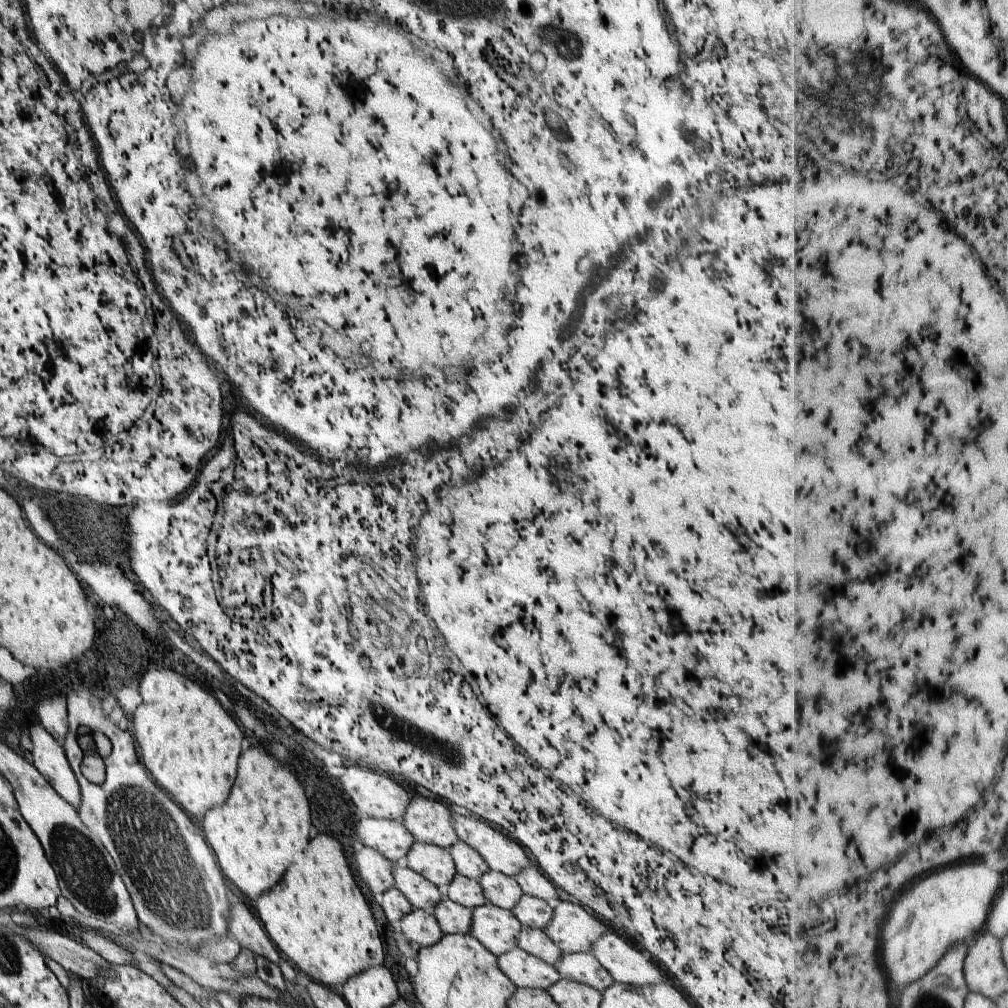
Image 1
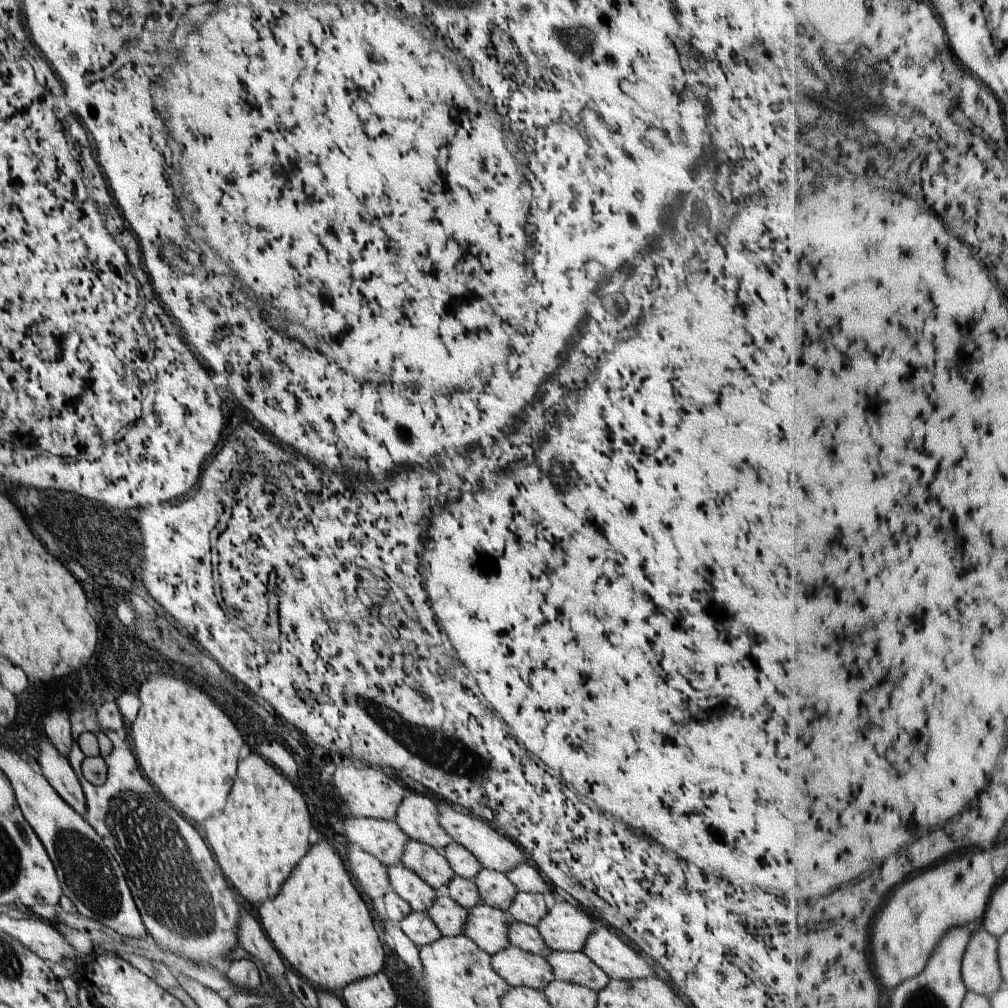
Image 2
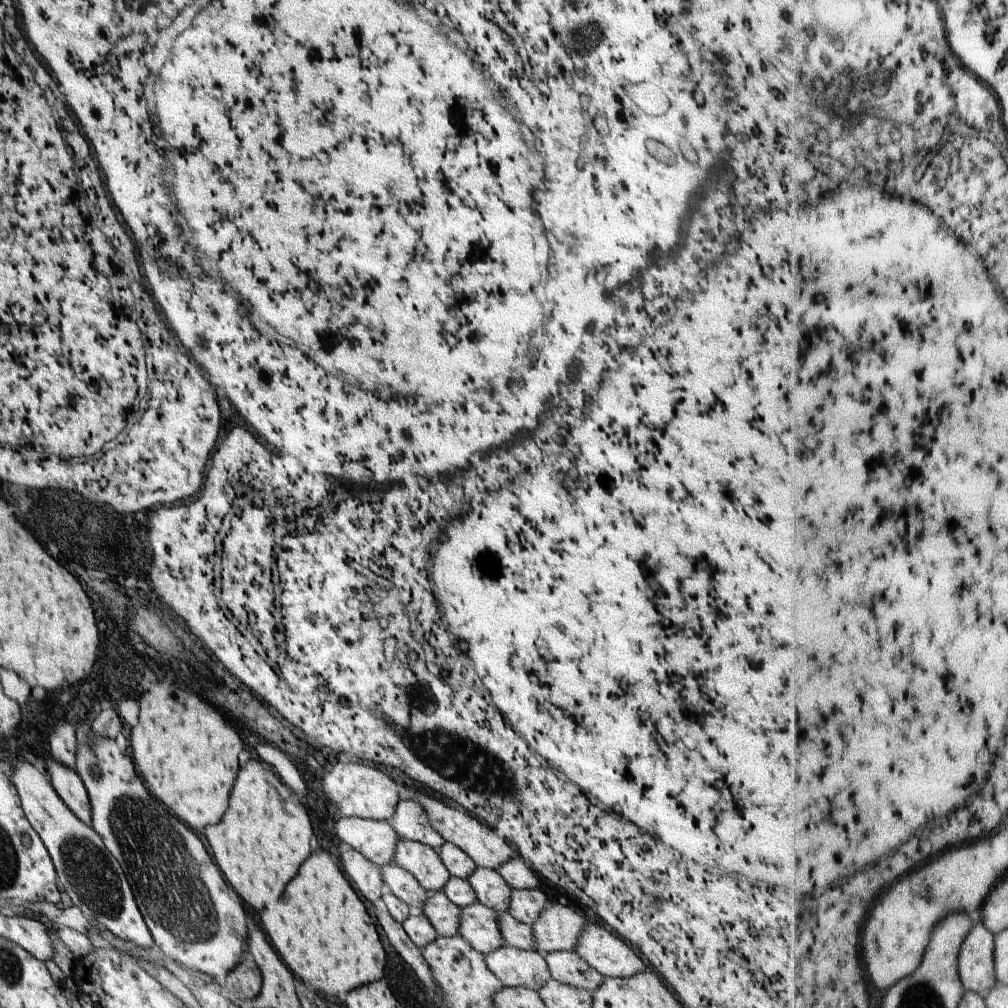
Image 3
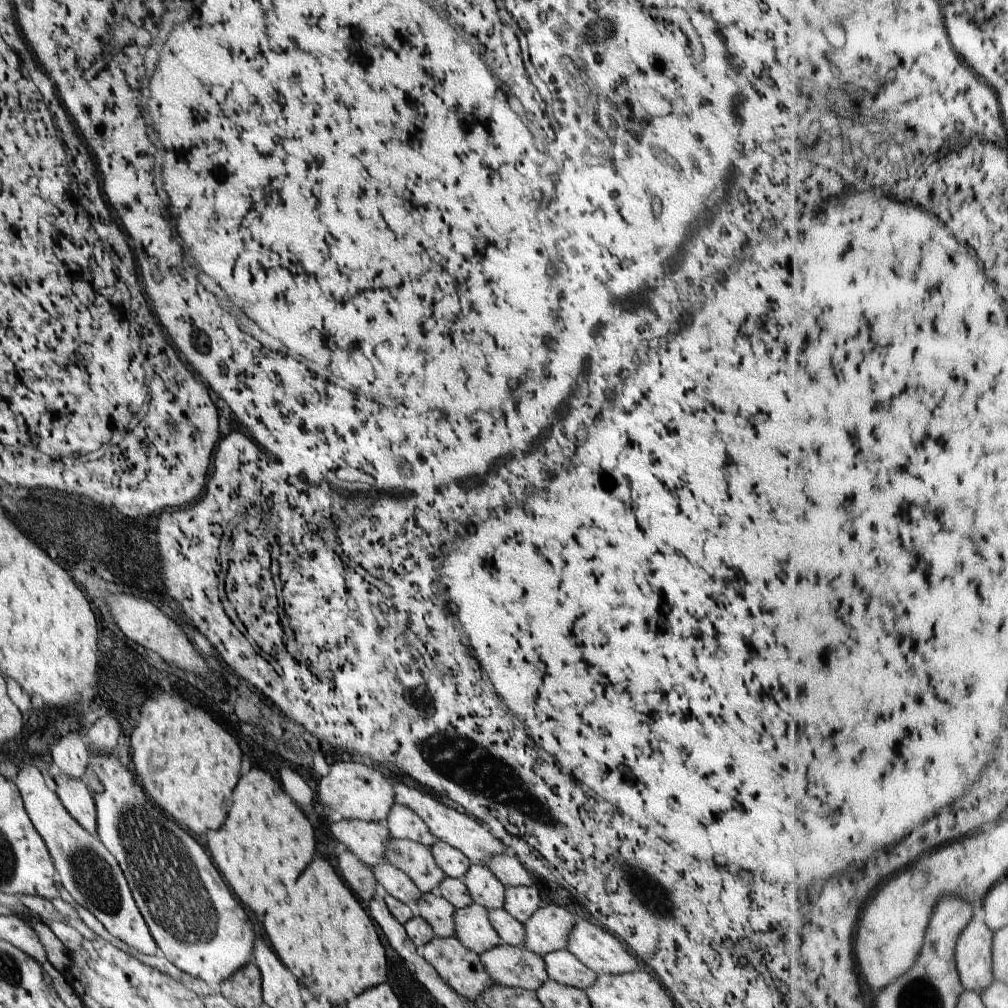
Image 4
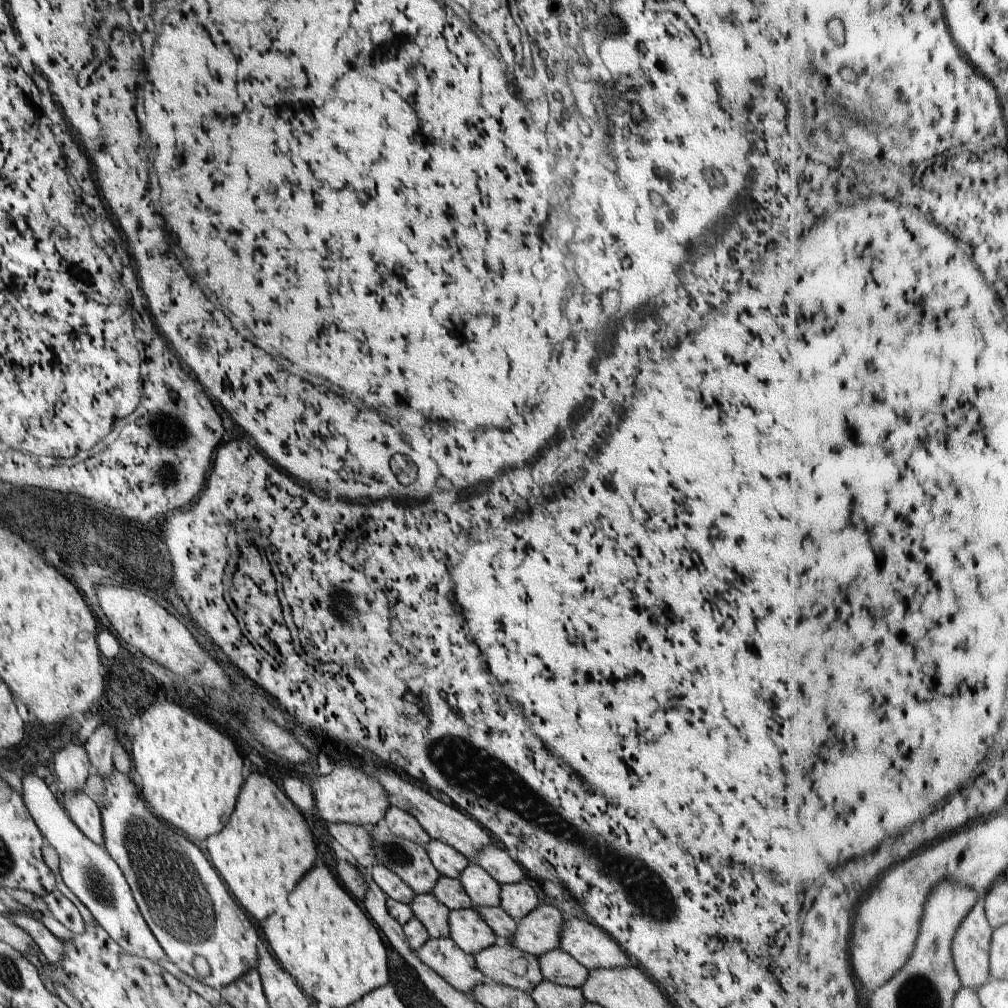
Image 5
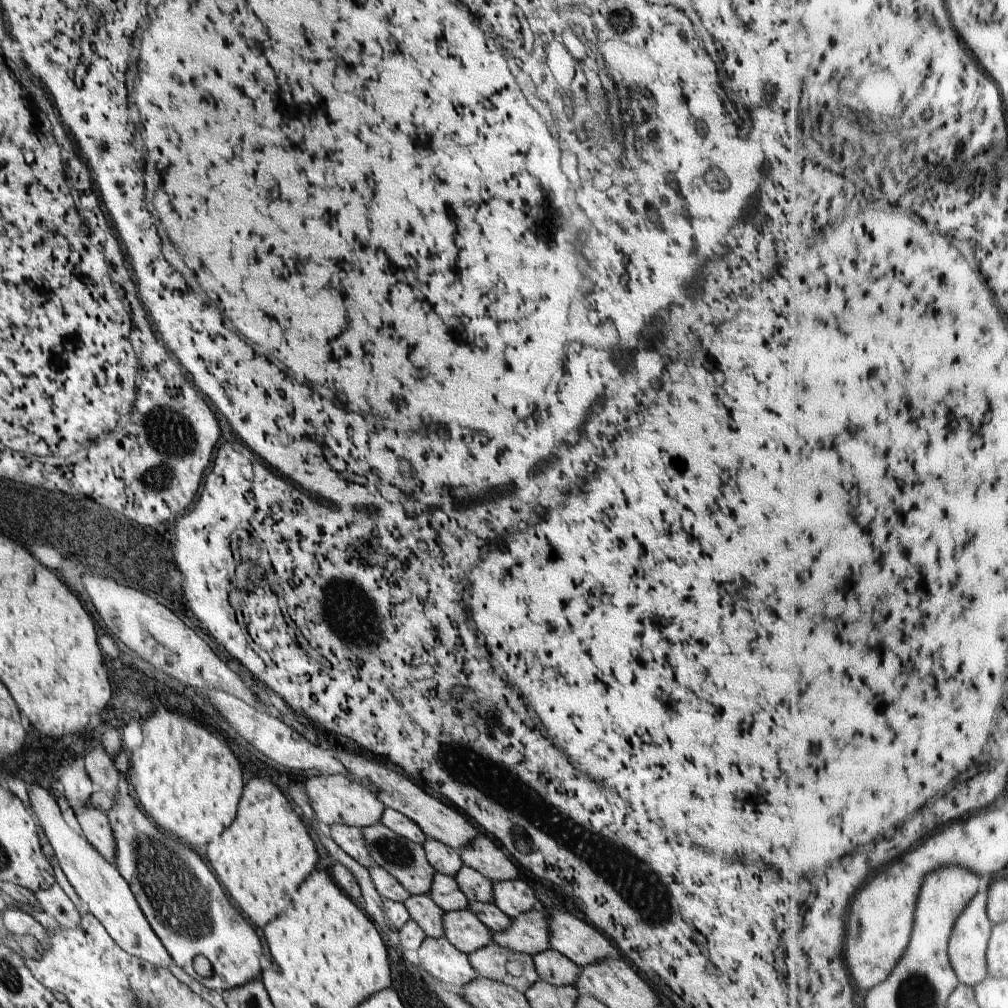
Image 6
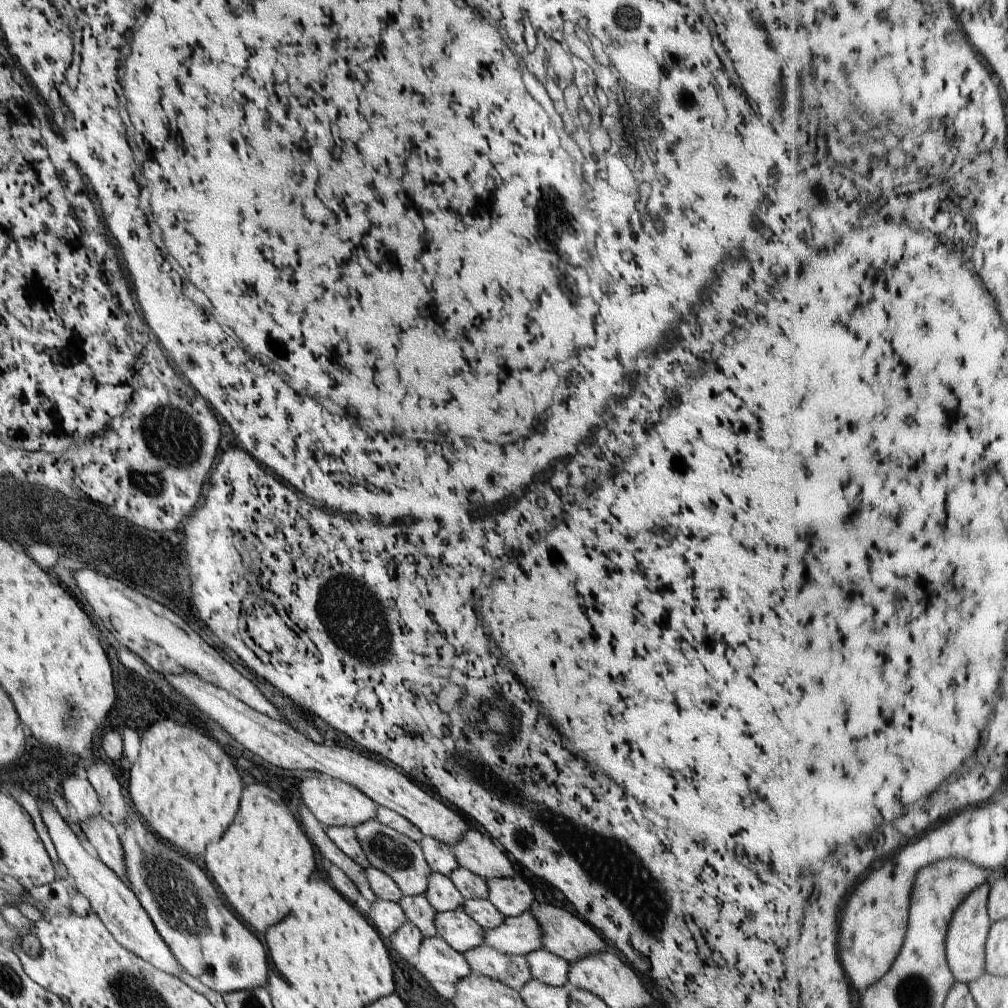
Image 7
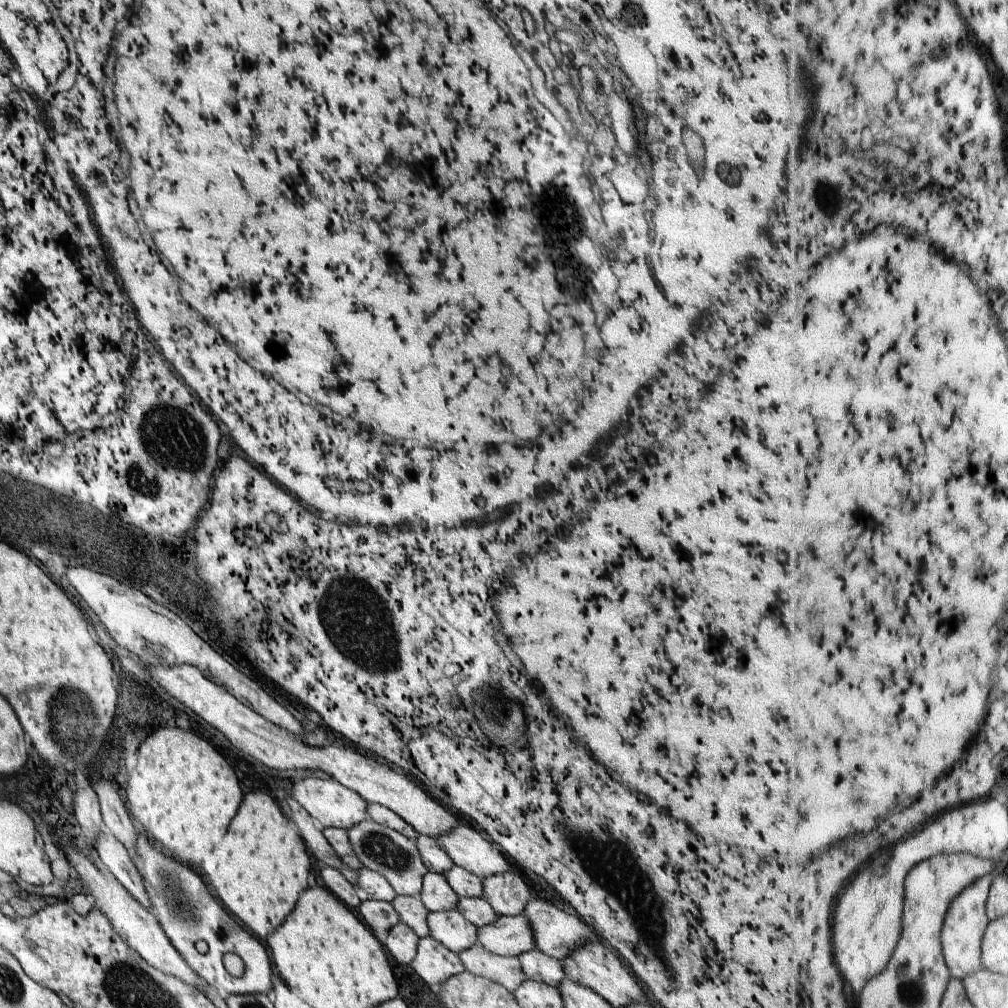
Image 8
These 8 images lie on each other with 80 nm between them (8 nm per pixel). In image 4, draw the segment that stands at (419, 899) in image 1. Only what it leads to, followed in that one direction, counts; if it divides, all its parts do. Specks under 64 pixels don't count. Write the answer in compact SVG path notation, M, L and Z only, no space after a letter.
M383 862L371 868L376 882L378 882L380 889L385 894L390 894L392 898L406 904L406 906L414 906L418 902L418 898L422 893L414 882L402 870L398 870L388 862Z

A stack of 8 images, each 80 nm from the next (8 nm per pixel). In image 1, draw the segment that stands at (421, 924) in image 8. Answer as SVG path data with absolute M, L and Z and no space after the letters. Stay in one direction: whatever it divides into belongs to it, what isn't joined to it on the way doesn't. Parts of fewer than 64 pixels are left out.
M445 898L438 904L434 916L444 934L466 934L471 929L473 909Z

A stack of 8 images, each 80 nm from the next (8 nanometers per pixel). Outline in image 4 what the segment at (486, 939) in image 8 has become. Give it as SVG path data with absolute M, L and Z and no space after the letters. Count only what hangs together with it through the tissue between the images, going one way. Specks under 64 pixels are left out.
M544 905L538 908L524 925L524 947L542 958L566 949L570 932L578 917L562 906Z

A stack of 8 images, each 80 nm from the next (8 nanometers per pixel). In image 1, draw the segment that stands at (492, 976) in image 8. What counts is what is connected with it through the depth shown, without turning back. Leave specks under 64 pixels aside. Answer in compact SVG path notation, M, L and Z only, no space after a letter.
M519 947L497 956L500 970L517 986L547 990L561 979L561 974L533 954Z

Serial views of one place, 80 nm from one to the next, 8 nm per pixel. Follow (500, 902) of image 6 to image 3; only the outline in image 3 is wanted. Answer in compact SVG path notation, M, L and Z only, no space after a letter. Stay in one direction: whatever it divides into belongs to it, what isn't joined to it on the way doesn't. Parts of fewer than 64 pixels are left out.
M513 889L508 912L518 922L532 925L544 910L547 897L539 889Z

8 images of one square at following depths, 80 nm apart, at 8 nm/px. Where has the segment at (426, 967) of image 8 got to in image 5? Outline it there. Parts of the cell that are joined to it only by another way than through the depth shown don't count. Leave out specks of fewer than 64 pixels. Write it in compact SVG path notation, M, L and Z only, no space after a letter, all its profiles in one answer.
M430 937L418 950L420 960L427 964L434 972L437 972L450 986L453 986L461 993L472 992L475 986L486 981L486 977L477 967L475 955L464 952L453 940L452 937Z

